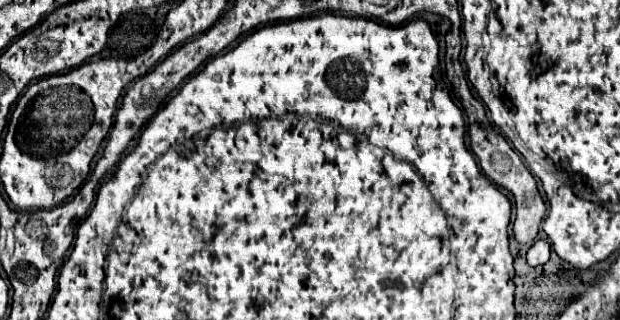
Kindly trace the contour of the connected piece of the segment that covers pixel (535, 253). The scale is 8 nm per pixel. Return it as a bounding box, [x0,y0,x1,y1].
[527,240,551,266]

